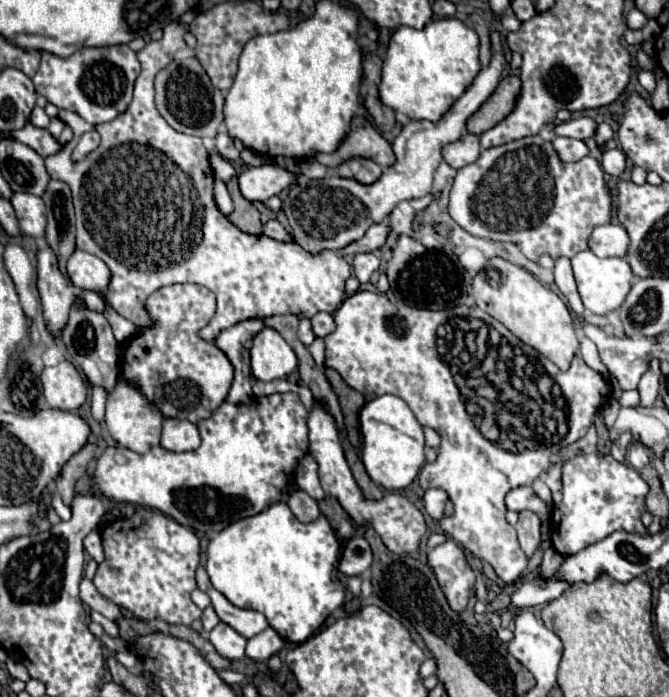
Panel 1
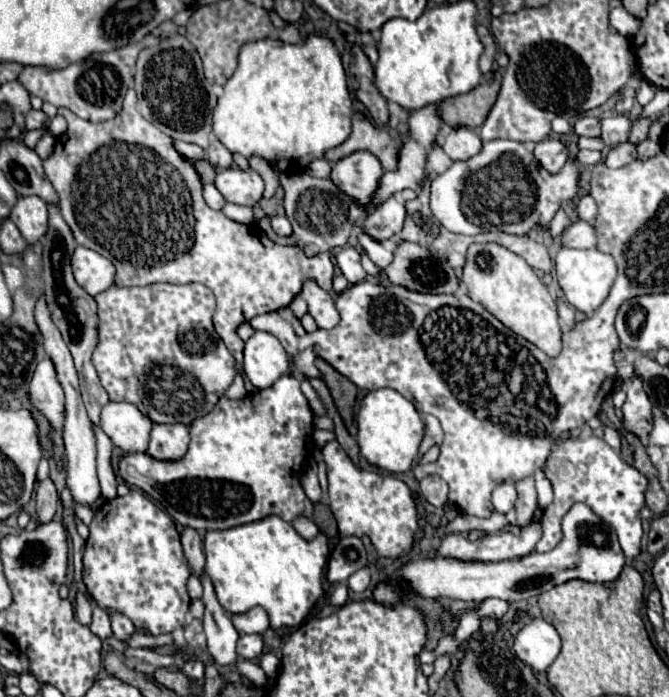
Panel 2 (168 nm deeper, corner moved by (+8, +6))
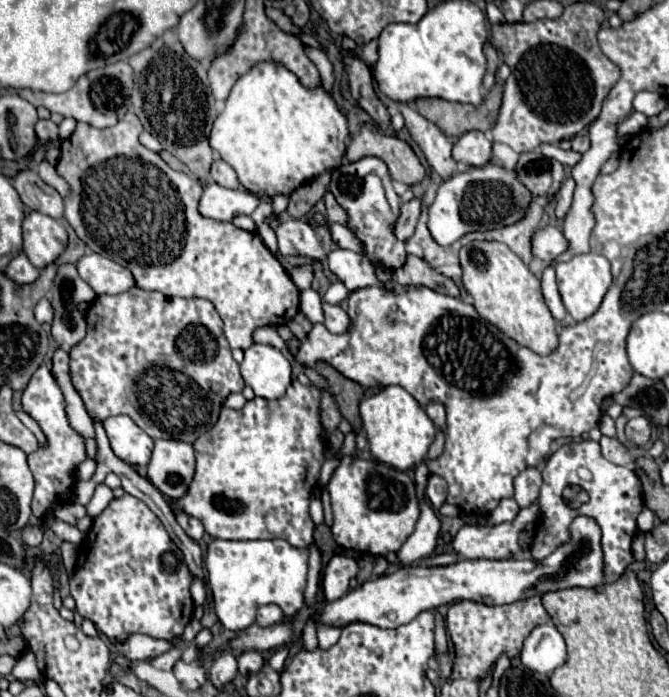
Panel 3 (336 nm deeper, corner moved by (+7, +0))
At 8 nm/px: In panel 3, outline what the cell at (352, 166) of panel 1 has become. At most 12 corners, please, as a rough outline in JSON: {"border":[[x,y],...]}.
{"border":[[378,157],[342,163],[330,191],[366,257],[396,271],[400,197]]}

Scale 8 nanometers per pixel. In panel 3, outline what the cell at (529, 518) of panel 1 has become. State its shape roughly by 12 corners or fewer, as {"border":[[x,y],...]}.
{"border":[[536,467],[514,479],[514,499],[528,507],[538,499],[542,475]]}

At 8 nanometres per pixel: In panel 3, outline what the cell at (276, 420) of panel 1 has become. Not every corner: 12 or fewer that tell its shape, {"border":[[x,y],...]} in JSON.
{"border":[[320,389],[224,407],[176,501],[216,539],[310,547]]}

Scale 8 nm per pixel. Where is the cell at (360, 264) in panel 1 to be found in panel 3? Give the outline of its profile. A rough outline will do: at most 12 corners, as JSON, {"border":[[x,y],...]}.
{"border":[[334,249],[328,267],[348,291],[380,285],[362,253]]}

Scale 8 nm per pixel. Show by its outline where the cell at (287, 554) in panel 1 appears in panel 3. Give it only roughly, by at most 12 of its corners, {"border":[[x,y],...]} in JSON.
{"border":[[282,539],[208,545],[214,611],[236,633],[256,601],[304,605],[308,549]]}

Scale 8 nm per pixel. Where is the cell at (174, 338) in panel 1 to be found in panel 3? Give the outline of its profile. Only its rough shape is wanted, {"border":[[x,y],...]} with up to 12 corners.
{"border":[[98,295],[88,415],[194,443],[244,389],[206,299]]}

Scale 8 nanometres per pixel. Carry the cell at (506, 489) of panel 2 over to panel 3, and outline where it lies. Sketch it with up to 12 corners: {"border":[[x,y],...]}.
{"border":[[502,499],[488,515],[488,523],[512,521],[520,507],[514,499]]}

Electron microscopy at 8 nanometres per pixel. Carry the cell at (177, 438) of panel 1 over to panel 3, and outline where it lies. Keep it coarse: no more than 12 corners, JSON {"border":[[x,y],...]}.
{"border":[[156,439],[148,479],[170,499],[194,477],[190,443]]}

